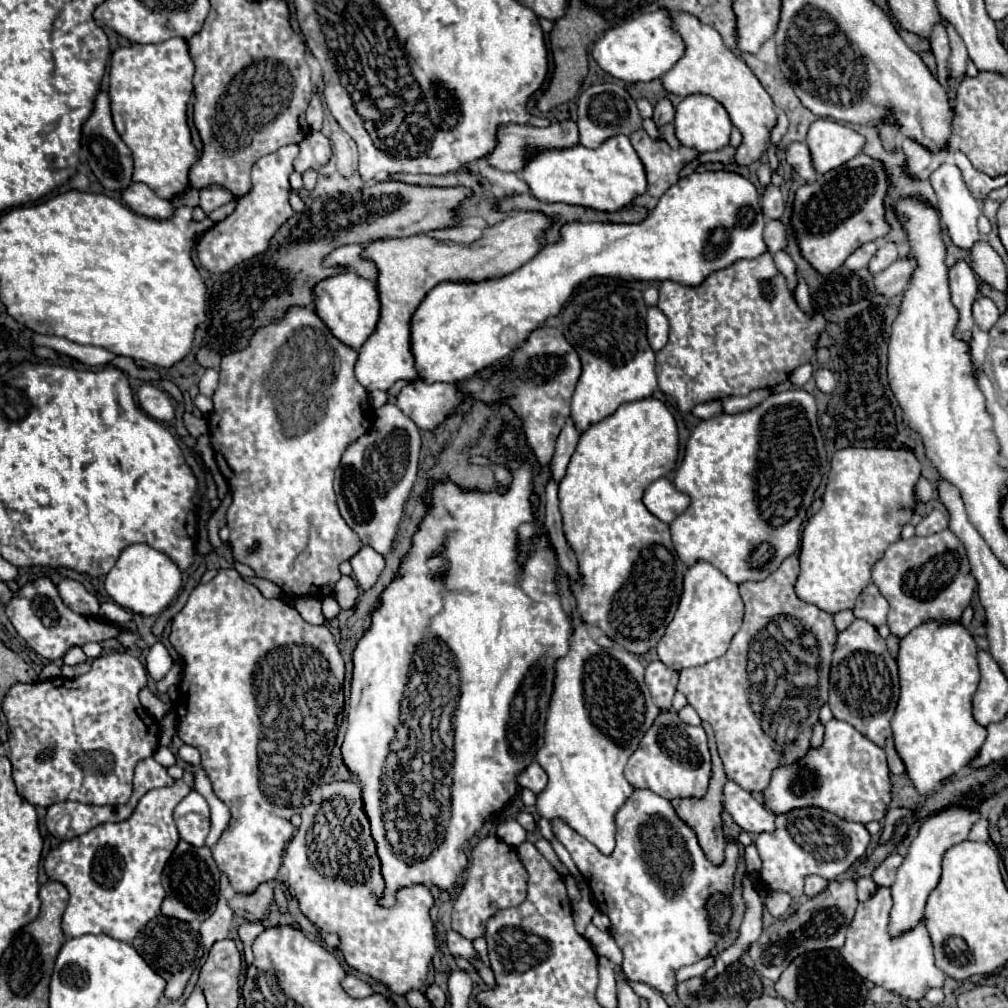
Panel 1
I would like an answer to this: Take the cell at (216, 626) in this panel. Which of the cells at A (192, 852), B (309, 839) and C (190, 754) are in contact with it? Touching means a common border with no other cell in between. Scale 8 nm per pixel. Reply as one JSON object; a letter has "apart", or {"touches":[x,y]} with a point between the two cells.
{"A":{"touches":[214,861]},"B":{"touches":[284,848]},"C":{"touches":[194,748]}}

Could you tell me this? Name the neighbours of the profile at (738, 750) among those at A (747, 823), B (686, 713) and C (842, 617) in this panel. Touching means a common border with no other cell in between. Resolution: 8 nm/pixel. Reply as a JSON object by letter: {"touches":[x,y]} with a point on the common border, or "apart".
{"A":{"touches":[739,786]},"B":{"touches":[696,711]},"C":{"touches":[834,623]}}

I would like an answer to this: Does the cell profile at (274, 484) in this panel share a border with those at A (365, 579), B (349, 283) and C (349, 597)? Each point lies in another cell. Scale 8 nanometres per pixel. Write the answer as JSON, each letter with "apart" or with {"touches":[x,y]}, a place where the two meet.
{"A":{"touches":[356,552]},"B":{"touches":[331,332]},"C":{"touches":[335,584]}}

